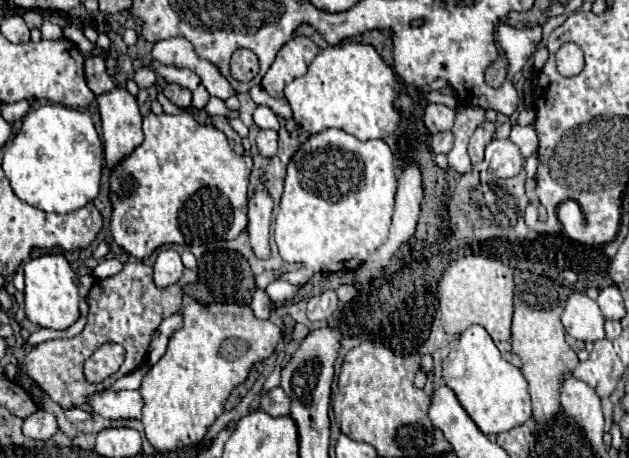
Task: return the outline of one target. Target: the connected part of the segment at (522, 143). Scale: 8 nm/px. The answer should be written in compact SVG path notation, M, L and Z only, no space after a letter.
M529 124L529 126L513 126L511 128L511 134L509 134L509 140L521 150L521 154L525 158L529 158L535 150L537 150L537 132L535 132L535 126Z

